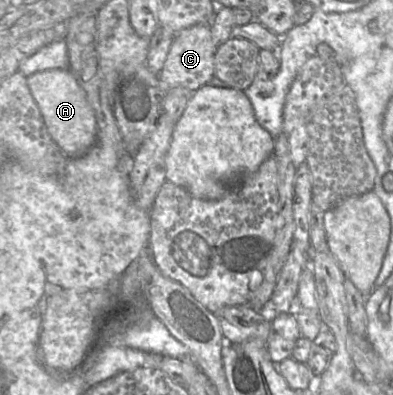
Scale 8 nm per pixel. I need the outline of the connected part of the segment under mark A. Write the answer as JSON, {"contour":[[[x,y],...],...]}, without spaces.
{"contour":[[[69,67],[35,72],[27,77],[27,84],[39,107],[50,136],[64,154],[68,157],[79,157],[89,151],[97,140],[96,116],[88,101],[86,92],[77,82]]]}

